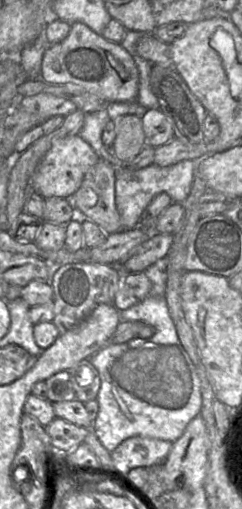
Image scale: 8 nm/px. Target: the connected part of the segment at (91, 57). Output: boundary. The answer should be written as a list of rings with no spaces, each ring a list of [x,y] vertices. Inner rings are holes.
[[[83,23],[70,24],[68,36],[44,51],[40,78],[51,84],[74,84],[105,103],[134,102],[138,96],[139,73],[133,57],[121,44],[108,41]]]

